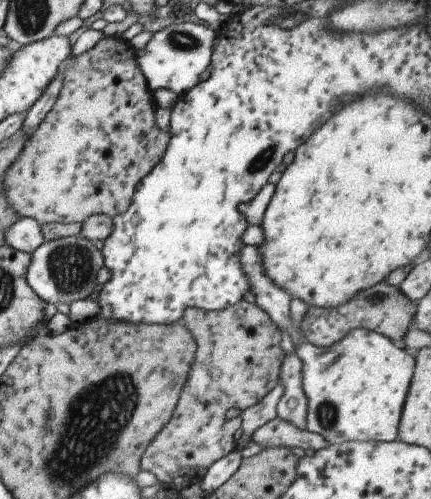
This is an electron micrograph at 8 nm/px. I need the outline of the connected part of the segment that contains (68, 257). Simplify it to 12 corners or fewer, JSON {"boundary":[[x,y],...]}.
{"boundary":[[75,235],[41,243],[25,278],[44,303],[87,300],[103,260]]}

